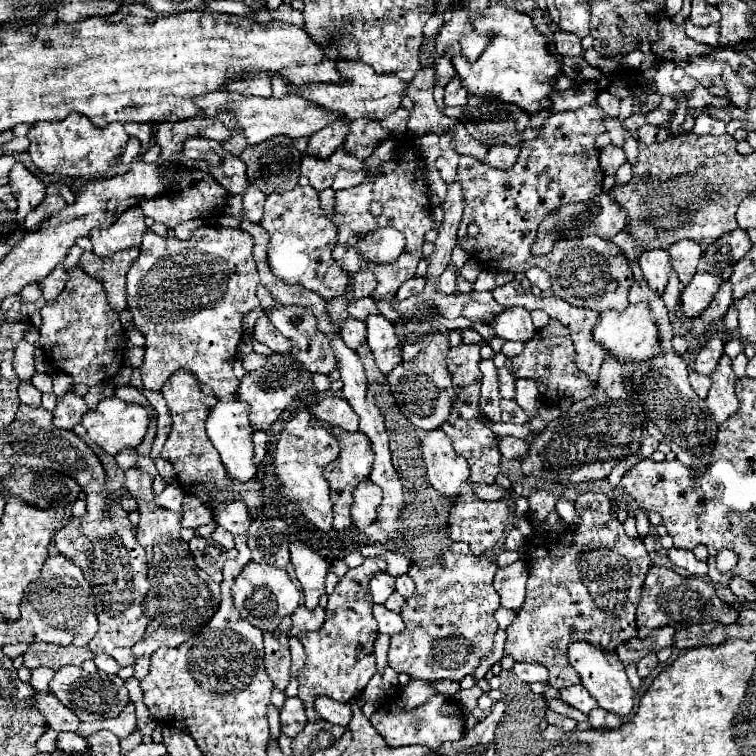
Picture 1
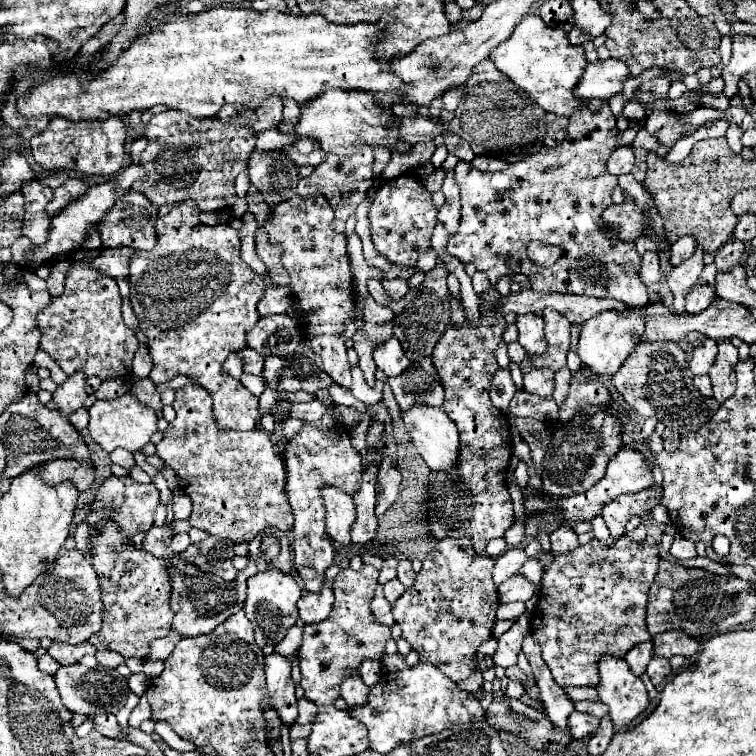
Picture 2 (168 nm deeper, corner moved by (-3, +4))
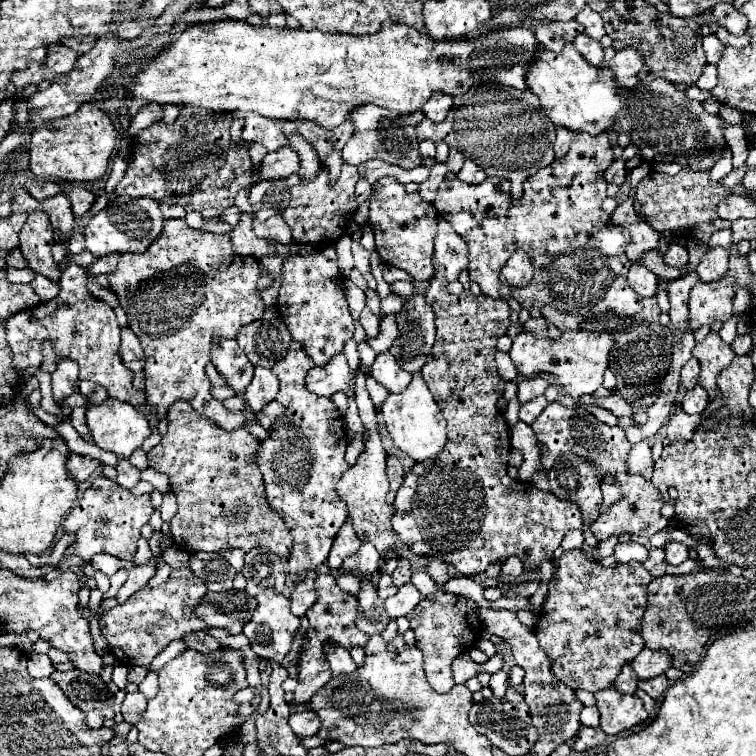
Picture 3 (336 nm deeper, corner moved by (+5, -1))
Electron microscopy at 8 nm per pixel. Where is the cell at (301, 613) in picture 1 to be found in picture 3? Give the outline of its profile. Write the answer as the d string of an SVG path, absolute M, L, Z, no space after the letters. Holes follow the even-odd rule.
M310 571L310 573L306 573L304 581L300 581L300 583L292 589L290 601L292 601L292 613L294 613L294 615L304 617L304 613L306 613L306 611L310 609L310 605L316 601L314 581L316 581L316 571Z

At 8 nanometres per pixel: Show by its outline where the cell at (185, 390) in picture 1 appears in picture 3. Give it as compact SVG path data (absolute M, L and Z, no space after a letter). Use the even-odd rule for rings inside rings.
M176 401L168 411L168 433L162 441L148 453L148 465L156 471L162 471L170 477L172 493L178 499L178 513L170 521L172 543L188 553L198 551L220 551L238 547L250 551L254 547L266 547L278 557L288 557L292 549L292 537L284 525L284 519L270 509L264 493L262 473L256 465L258 439L246 429L240 427L232 433L216 427L206 417L192 411L186 401Z

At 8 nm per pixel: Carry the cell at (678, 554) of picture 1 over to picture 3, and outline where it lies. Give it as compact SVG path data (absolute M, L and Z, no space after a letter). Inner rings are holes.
M672 541L672 543L666 545L666 561L670 565L680 565L686 559L688 559L688 547L684 543Z

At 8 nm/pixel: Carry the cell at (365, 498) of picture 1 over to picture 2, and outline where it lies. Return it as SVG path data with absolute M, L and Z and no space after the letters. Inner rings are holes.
M384 458L378 468L378 502L376 502L376 518L382 518L382 514L394 504L398 488L400 488L402 476L400 470L394 466L392 458Z

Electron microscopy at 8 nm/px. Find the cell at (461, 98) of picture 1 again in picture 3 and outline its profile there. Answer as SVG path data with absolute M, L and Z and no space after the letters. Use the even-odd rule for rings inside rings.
M436 93L436 95L430 97L430 101L428 101L426 105L422 105L420 111L422 111L430 121L440 123L440 121L446 119L446 113L448 113L452 107L454 107L452 97L444 95L444 93Z

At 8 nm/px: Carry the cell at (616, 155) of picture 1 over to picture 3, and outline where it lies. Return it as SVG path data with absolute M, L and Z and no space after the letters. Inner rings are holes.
M616 159L616 161L610 165L610 169L604 173L604 177L606 177L608 183L622 185L622 183L626 181L626 177L628 177L628 171L626 171L626 163L624 163L624 159Z

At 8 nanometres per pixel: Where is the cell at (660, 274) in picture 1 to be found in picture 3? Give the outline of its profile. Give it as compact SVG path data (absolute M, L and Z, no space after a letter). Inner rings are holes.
M634 263L628 271L628 283L640 297L654 297L658 291L658 277L648 267Z

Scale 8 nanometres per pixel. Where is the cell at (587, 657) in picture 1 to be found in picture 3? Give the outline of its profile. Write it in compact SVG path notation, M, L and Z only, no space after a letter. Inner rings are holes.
M614 687L594 695L600 711L600 729L606 735L618 735L648 719L646 709L636 695L622 695Z

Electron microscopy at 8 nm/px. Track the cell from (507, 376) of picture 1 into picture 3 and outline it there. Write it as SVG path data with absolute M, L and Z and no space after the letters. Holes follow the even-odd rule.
M536 397L536 399L528 401L528 403L524 403L524 405L520 407L520 419L530 425L530 423L544 411L546 405L548 405L548 403L546 403L546 397Z

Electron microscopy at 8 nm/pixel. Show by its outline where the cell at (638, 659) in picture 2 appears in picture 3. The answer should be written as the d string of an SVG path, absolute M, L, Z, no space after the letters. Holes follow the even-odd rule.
M624 665L624 667L622 667L620 675L618 675L616 681L614 681L614 689L618 689L620 693L630 693L630 695L636 693L638 681L636 681L636 675L634 675L634 671L632 671L630 665Z

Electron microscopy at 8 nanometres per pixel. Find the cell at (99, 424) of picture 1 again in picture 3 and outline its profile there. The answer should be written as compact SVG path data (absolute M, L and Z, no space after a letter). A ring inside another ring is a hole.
M106 399L102 405L92 405L88 407L86 411L86 421L88 421L88 427L90 427L90 433L92 433L92 439L94 443L104 449L104 451L112 451L124 459L130 459L130 455L142 447L144 439L150 437L150 425L148 425L148 419L146 419L146 413L136 409L134 405L130 403L124 403L124 401L116 401L116 399Z

